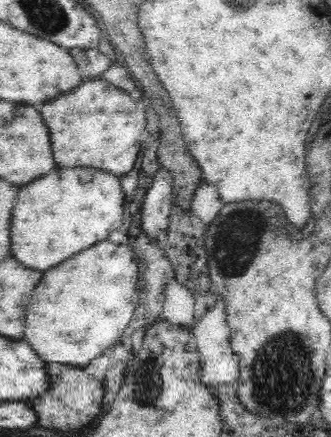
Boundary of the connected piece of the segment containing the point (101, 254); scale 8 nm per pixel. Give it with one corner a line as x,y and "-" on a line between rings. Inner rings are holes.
108,239
82,250
79,254
68,258
65,262
47,270
33,290
31,298
27,298
27,320
24,324
24,340
28,341
39,358
46,364
49,362
61,365
74,365
84,369
104,350
113,346
113,342
123,334
131,322
139,297
136,292
138,281
138,260
128,245
118,245

